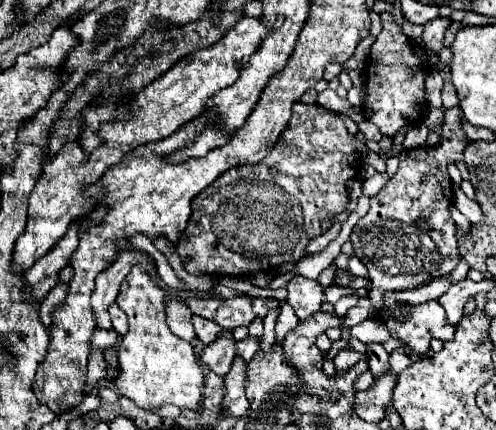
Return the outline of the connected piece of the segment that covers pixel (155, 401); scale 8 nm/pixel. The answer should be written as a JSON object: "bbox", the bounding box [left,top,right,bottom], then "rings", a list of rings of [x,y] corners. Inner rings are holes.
{"bbox":[100,267,204,413],"rings":[[[134,267],[120,285],[116,303],[128,315],[130,329],[120,341],[118,349],[118,377],[114,379],[117,391],[100,390],[100,398],[114,402],[120,395],[130,397],[140,409],[154,413],[162,405],[176,405],[180,409],[198,409],[204,387],[204,373],[192,345],[176,337],[166,325],[164,313],[166,293],[150,279],[146,271]]]}

